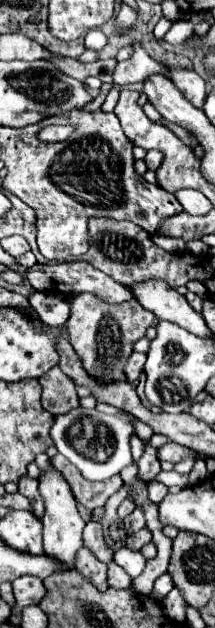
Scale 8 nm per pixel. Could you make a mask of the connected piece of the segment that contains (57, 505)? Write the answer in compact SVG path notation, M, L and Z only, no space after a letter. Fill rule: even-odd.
M40 453L36 457L36 465L42 471L42 475L40 475L40 493L42 493L44 503L46 503L46 513L42 517L42 523L44 523L44 555L56 559L64 569L74 569L76 553L82 547L82 529L84 529L86 523L78 515L76 499L74 499L74 495L70 491L70 485L60 475L60 471L56 471L52 467L50 457Z

